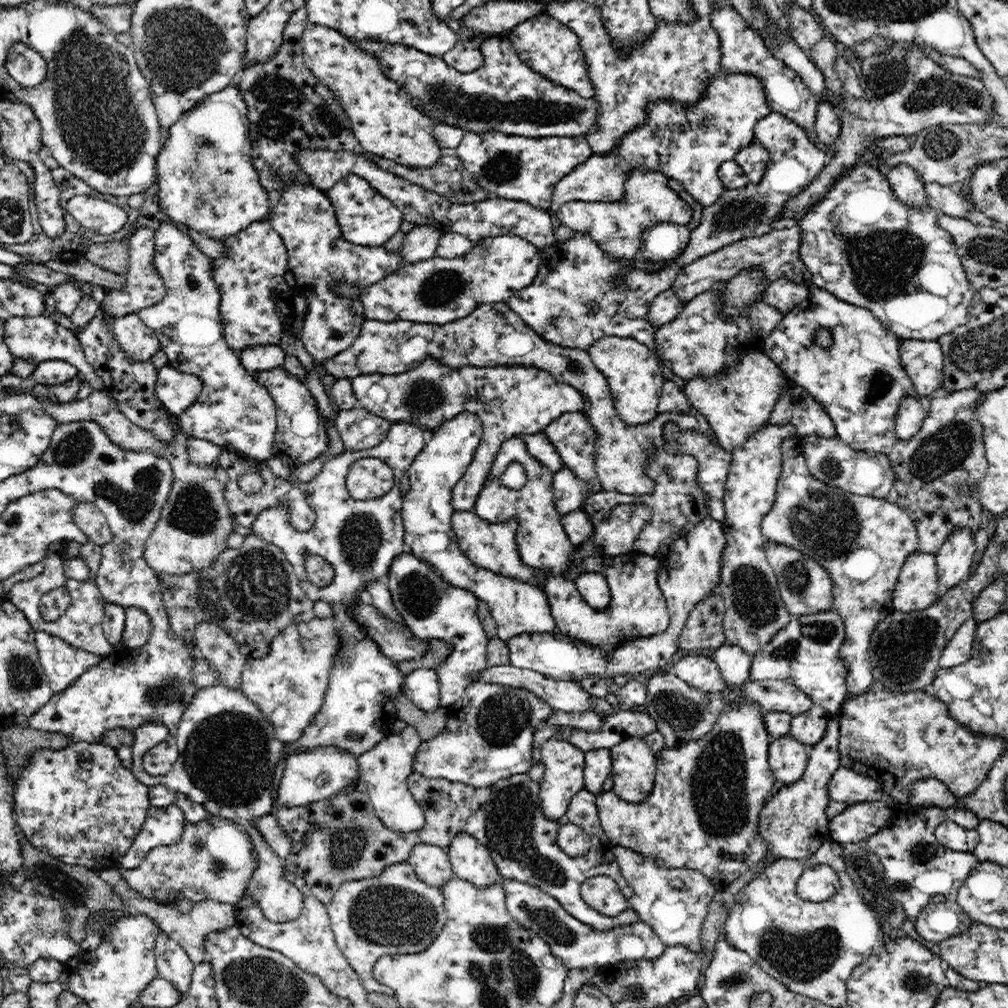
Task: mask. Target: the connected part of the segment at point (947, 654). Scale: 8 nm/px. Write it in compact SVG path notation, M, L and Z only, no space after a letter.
M973 619L964 621L964 624L958 628L957 634L944 648L939 658L939 668L952 668L970 660L973 640L979 624L980 622Z

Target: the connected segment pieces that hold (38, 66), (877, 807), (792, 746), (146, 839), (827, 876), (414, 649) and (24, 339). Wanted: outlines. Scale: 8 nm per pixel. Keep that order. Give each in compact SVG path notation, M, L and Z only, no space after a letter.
M16 43L10 47L5 67L12 79L26 89L35 87L46 78L46 60L24 43Z
M881 800L848 804L843 812L831 818L829 837L842 844L864 842L885 828L891 810Z
M784 735L768 747L768 762L775 778L786 785L801 779L807 768L809 747L792 735Z
M178 805L151 807L143 828L127 855L120 860L121 867L125 870L138 868L152 849L177 844L187 822Z
M814 865L802 871L797 880L799 898L809 903L826 901L840 891L838 874L827 865Z
M367 593L362 594L362 600L352 610L354 619L370 630L368 639L372 639L383 656L393 659L396 663L426 656L430 645L423 638L414 637L408 626L386 618L369 600Z
M50 315L44 316L12 316L4 321L4 340L8 345L10 353L25 363L33 364L34 367L40 363L50 360L60 360L76 366L81 373L81 378L90 383L95 391L104 391L104 382L98 377L96 370L86 361L84 350L80 344L77 332L64 328Z

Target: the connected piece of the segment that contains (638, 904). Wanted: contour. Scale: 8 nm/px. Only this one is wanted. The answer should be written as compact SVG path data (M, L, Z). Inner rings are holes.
M616 847L613 854L623 877L634 892L632 898L628 899L628 903L630 908L636 911L640 921L644 921L648 926L652 927L652 930L667 947L684 946L688 947L692 954L704 956L704 951L700 945L700 928L711 910L712 900L715 899L719 891L711 878L704 876L699 871L688 868L672 868L669 871L666 868L657 867L652 860L646 859L646 857L642 857L642 855L638 855L638 853L624 847Z

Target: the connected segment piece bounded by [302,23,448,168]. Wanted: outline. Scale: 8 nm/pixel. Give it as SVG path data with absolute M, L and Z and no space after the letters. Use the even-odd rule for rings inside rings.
M308 23L304 26L302 52L305 66L332 91L337 106L346 111L364 151L412 168L430 168L448 153L432 137L435 122L420 114L416 102L392 79L385 78L377 62L343 33Z

